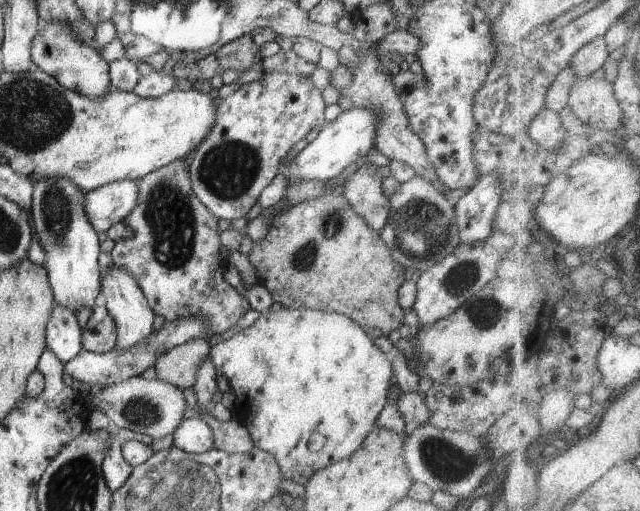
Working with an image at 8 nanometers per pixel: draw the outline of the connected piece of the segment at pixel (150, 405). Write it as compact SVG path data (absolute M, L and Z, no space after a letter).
M141 375L123 380L119 384L109 384L98 394L85 393L82 399L93 410L106 414L114 430L125 428L131 432L149 435L152 439L173 434L184 420L183 412L187 406L181 388L157 378L145 380Z

